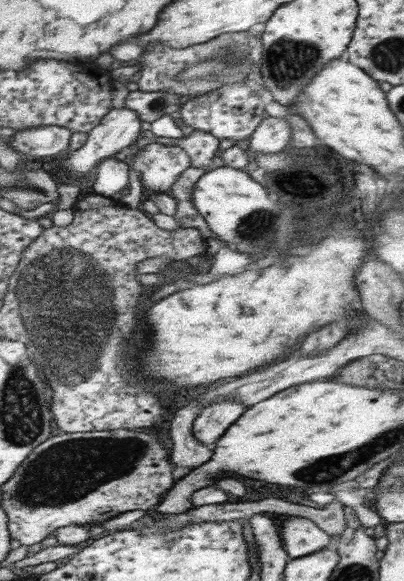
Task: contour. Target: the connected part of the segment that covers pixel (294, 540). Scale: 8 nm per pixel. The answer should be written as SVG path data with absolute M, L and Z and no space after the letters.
M287 515L280 529L285 548L292 559L322 552L331 543L331 535L307 517Z

